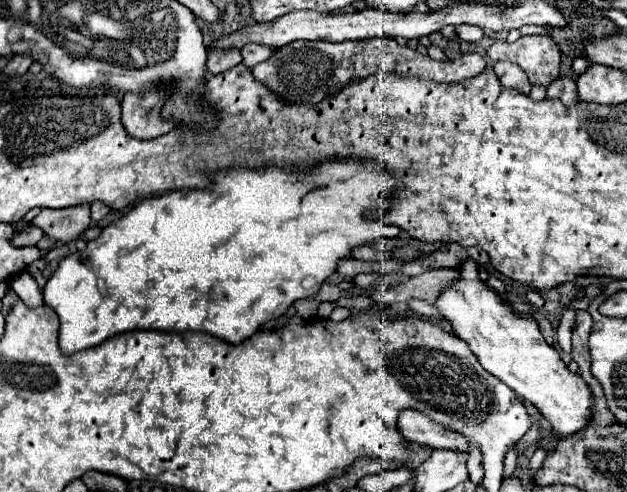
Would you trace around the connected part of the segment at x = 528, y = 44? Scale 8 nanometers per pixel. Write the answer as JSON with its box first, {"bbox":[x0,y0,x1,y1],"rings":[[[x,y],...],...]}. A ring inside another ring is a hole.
{"bbox":[505,35,561,85],"rings":[[[525,35],[517,43],[505,45],[505,59],[517,63],[527,75],[531,85],[549,85],[559,77],[559,61],[561,61],[561,51],[557,43],[551,37],[541,37],[541,35]]]}

